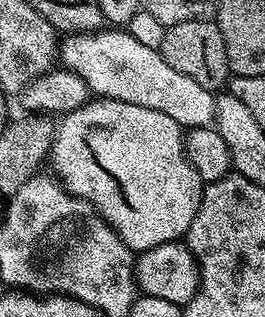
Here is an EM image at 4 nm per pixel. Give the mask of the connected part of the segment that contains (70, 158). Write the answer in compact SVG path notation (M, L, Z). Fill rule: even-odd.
M109 99L87 101L57 122L48 161L54 164L53 172L67 191L93 205L135 254L160 243L182 241L200 207L204 183L186 157L183 126L178 125L172 115L152 111L152 107L136 107L136 103Z

